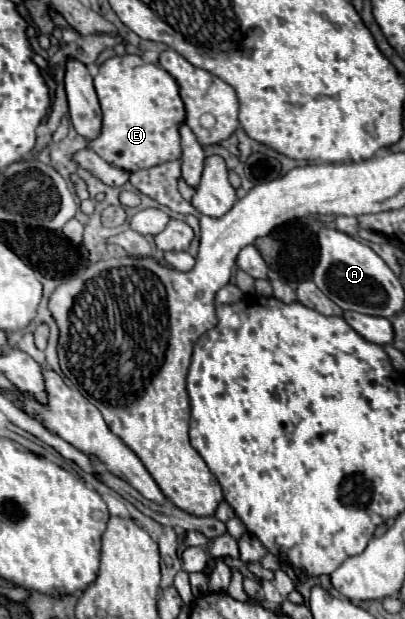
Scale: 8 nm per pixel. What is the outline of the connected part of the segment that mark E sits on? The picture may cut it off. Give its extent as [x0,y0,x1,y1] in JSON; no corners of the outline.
[88,55,186,173]

